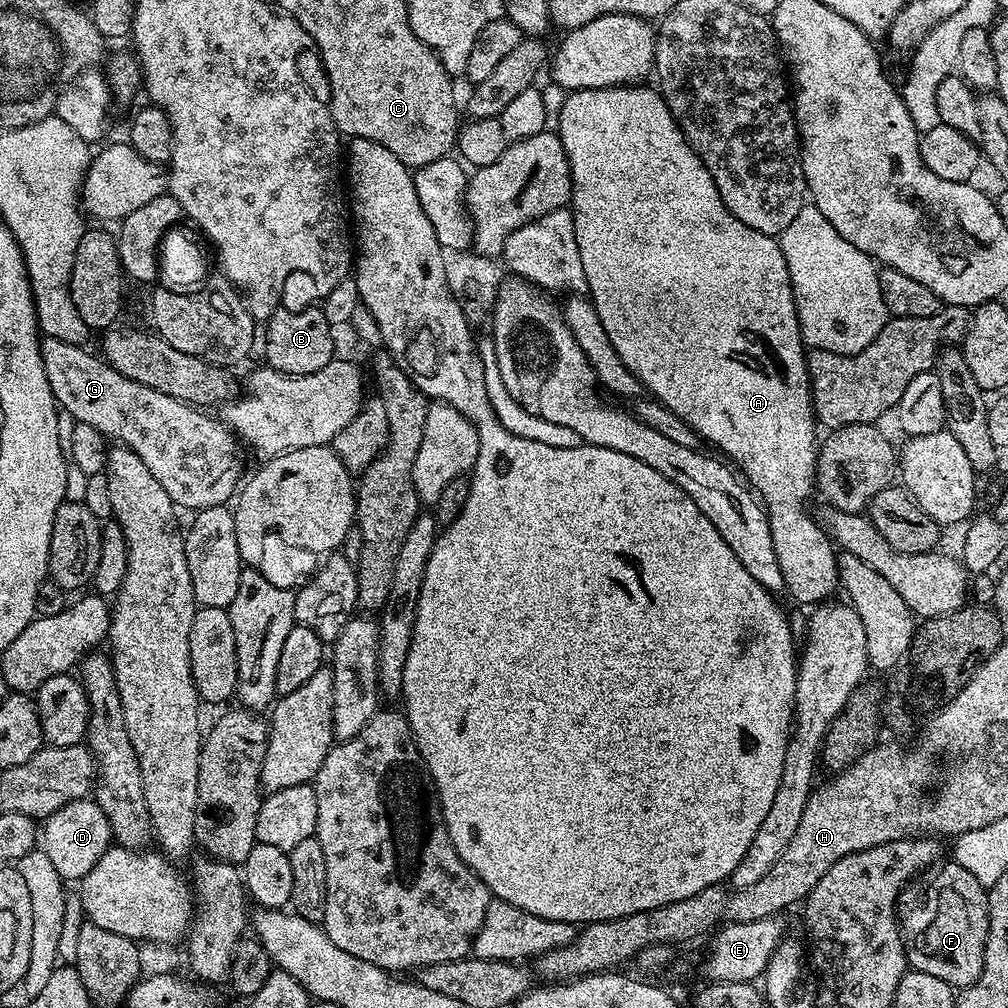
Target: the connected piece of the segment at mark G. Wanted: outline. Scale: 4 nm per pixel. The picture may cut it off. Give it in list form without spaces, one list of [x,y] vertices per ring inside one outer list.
[[[44,336],[40,342],[42,366],[46,370],[46,382],[50,382],[50,390],[54,394],[57,405],[76,419],[77,424],[94,426],[109,441],[134,450],[144,465],[158,478],[162,490],[170,494],[177,509],[192,508],[199,510],[227,505],[234,493],[241,487],[240,475],[244,472],[244,456],[242,445],[215,415],[207,416],[207,411],[191,404],[184,404],[178,398],[170,398],[162,394],[162,390],[150,390],[150,386],[142,386],[142,382],[134,382],[134,378],[126,378],[126,374],[118,374],[95,351],[87,352],[87,347],[70,342],[62,342],[58,338]]]

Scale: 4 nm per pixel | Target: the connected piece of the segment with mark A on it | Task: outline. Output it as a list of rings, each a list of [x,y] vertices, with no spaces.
[[[622,84],[614,88],[572,90],[565,95],[560,111],[558,135],[570,162],[570,211],[574,218],[574,238],[578,238],[578,254],[582,254],[582,270],[586,270],[588,296],[594,310],[598,310],[606,338],[610,338],[614,350],[618,350],[618,358],[622,358],[624,365],[640,379],[643,391],[657,404],[664,405],[686,421],[701,441],[709,440],[714,447],[721,448],[725,452],[723,455],[738,469],[739,475],[758,493],[768,514],[770,538],[774,538],[774,554],[778,554],[778,566],[782,570],[787,595],[792,595],[800,604],[815,606],[827,601],[832,591],[837,591],[838,552],[828,535],[816,525],[810,512],[804,509],[804,503],[814,496],[818,421],[812,411],[812,382],[808,378],[806,345],[800,336],[790,270],[777,237],[762,234],[746,226],[746,222],[738,222],[738,218],[730,214],[718,194],[718,186],[714,186],[714,178],[710,178],[710,170],[706,170],[696,151],[688,144],[664,97],[655,87],[644,87],[648,86]]]

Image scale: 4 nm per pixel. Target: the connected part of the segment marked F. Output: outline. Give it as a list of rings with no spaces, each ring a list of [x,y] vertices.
[[[955,862],[943,864],[931,873],[928,897],[905,916],[903,913],[904,951],[915,971],[934,974],[934,978],[942,978],[953,990],[959,990],[973,984],[982,974],[988,937],[988,894],[970,870]]]

